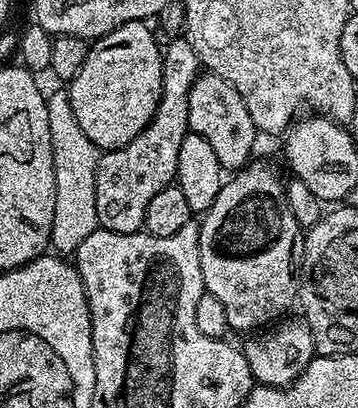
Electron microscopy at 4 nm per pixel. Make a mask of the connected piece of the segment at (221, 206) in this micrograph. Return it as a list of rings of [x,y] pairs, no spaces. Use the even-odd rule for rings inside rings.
[[[252,163],[229,176],[214,207],[202,214],[199,226],[204,288],[226,307],[229,330],[237,329],[243,335],[263,330],[297,304],[305,230],[292,214],[284,185],[274,170]]]

